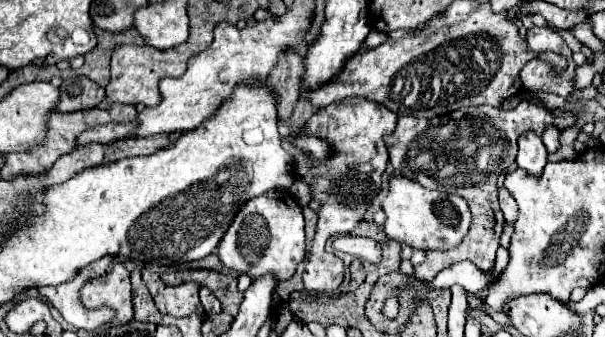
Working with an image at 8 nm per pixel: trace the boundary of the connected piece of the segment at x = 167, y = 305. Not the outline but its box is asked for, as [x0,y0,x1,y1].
[142,268,206,317]

